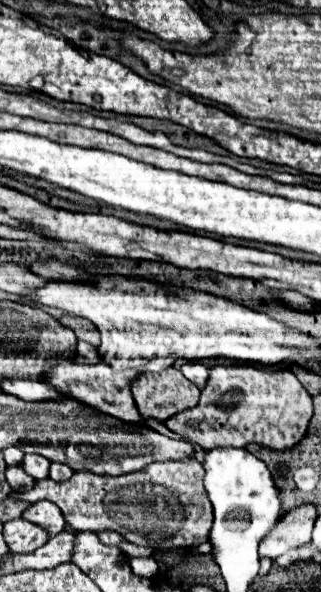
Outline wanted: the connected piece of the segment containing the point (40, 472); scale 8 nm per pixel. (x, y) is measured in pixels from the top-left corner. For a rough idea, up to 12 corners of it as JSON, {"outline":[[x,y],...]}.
{"outline":[[26,454],[22,468],[34,480],[48,478],[50,462]]}

